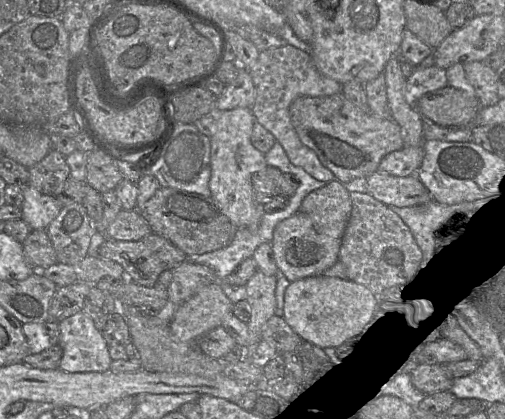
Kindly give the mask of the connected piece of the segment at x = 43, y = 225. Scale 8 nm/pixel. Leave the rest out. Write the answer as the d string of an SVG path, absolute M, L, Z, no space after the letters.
M31 184L21 188L24 195L22 219L32 230L46 230L63 206L55 196L41 194Z

